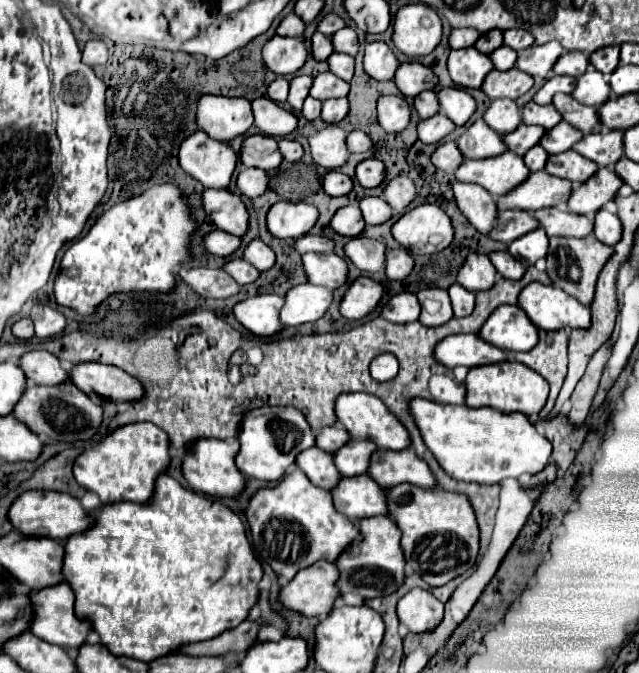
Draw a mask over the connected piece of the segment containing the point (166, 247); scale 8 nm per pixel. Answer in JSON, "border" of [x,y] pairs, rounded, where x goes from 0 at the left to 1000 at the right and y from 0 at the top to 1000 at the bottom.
{"border":[[[239,276],[221,291],[183,300],[167,312],[142,342],[114,360],[95,383],[95,404],[86,416],[86,446],[95,455],[117,458],[124,467],[142,467],[146,458],[177,434],[264,434],[274,422],[280,389],[293,389],[296,377],[296,351],[305,345],[308,333],[296,321],[296,306],[283,291],[277,276]]]}

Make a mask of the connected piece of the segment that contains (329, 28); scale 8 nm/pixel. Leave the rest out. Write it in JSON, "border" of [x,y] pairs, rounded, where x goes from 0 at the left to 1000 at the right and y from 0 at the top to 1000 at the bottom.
{"border":[[[524,21],[505,24],[502,33],[496,36],[496,48],[509,51],[509,53],[521,53],[531,42],[540,42],[540,33],[537,33],[531,24],[524,24]]]}

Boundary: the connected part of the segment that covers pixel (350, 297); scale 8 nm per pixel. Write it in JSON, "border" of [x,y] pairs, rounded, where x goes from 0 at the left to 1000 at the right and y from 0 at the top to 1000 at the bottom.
{"border":[[[562,410],[543,425],[531,449],[531,464],[546,475],[562,475],[590,455],[596,437],[599,437],[599,425],[593,419],[574,410]]]}

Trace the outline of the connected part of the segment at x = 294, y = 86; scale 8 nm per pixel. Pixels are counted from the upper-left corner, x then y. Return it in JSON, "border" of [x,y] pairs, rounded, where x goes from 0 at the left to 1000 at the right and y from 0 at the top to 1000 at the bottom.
{"border":[[[462,113],[462,116],[452,122],[449,152],[452,152],[452,158],[455,158],[462,166],[471,166],[471,158],[474,158],[474,149],[480,146],[480,140],[484,140],[487,122],[490,122],[487,113]]]}

